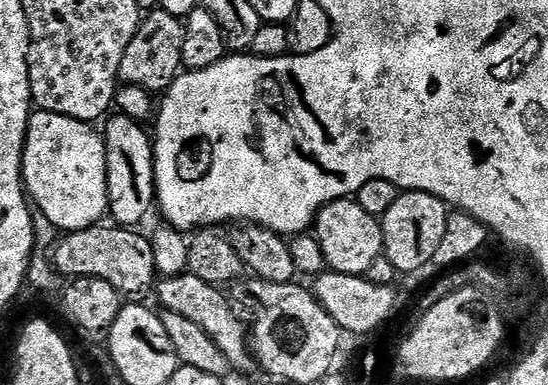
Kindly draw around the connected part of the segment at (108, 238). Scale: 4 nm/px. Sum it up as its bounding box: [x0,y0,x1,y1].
[53,224,157,300]

